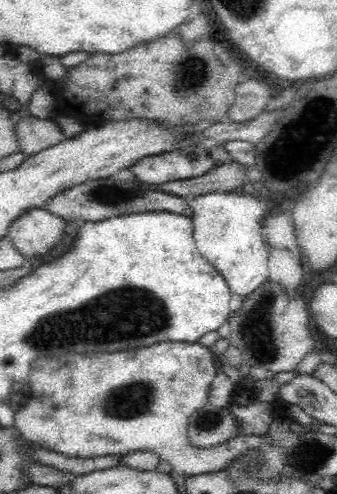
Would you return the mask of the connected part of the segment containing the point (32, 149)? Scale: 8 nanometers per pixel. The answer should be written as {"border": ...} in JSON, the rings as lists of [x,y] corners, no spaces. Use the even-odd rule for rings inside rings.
{"border":[[[31,114],[16,126],[20,151],[30,155],[57,145],[66,139],[57,122],[48,118],[36,118]]]}

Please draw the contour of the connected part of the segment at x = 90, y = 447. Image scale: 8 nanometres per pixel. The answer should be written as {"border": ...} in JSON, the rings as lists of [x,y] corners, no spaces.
{"border":[[[198,341],[162,342],[120,354],[78,354],[56,360],[36,359],[29,372],[27,382],[30,383],[30,393],[27,401],[14,414],[14,427],[28,441],[73,459],[121,455],[135,450],[150,451],[157,453],[160,460],[170,463],[174,472],[189,477],[220,470],[242,451],[270,444],[268,435],[239,436],[211,450],[196,448],[189,443],[187,426],[190,415],[209,403],[210,386],[219,373],[213,350]]]}

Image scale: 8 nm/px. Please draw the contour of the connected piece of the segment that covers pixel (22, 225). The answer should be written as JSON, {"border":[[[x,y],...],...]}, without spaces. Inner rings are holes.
{"border":[[[44,207],[31,208],[15,218],[7,235],[20,254],[28,258],[46,252],[62,237],[66,220]]]}

